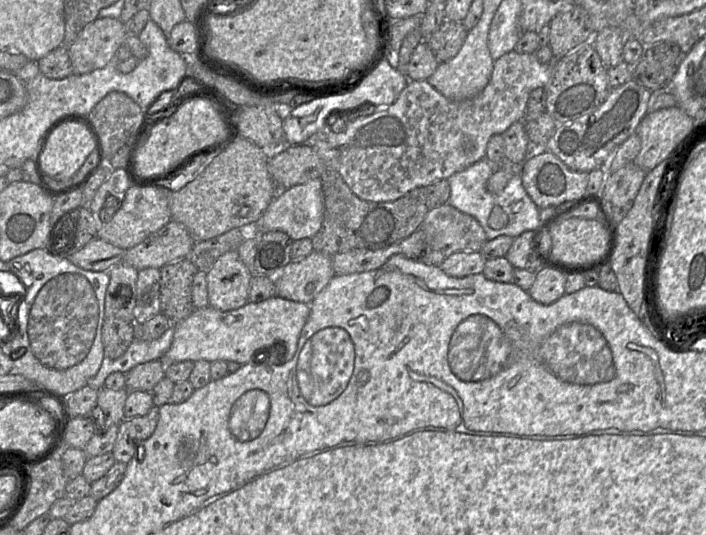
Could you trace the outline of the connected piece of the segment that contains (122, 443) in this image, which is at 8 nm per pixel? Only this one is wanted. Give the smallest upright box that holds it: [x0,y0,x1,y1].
[112,406,159,464]

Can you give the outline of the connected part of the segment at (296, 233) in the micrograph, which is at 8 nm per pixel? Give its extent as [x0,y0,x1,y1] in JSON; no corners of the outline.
[251,178,324,241]

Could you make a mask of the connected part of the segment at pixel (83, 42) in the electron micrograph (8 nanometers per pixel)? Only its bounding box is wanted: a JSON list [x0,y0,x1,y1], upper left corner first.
[67,17,126,74]

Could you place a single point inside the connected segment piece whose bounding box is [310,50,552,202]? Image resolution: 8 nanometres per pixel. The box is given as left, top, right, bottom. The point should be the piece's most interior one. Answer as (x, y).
(422, 137)

